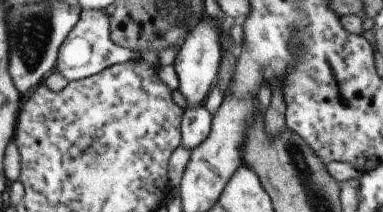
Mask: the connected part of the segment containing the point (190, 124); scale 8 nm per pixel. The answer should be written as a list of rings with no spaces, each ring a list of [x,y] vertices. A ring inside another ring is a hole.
[[[204,104],[184,108],[179,121],[182,147],[194,149],[196,145],[203,141],[204,137],[208,137],[210,125],[211,115],[204,107]]]

